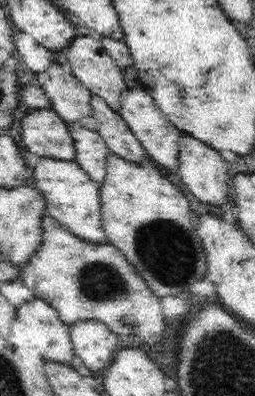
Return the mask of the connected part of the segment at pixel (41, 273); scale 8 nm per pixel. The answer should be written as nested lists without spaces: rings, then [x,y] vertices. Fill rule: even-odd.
[[[48,214],[43,215],[41,223],[41,245],[20,271],[25,285],[33,292],[34,297],[44,299],[54,307],[66,325],[94,319],[117,335],[139,335],[147,345],[151,345],[151,349],[161,351],[159,343],[165,341],[167,329],[167,320],[161,310],[161,297],[153,293],[144,277],[128,262],[121,250],[111,243],[97,244],[81,239]]]

